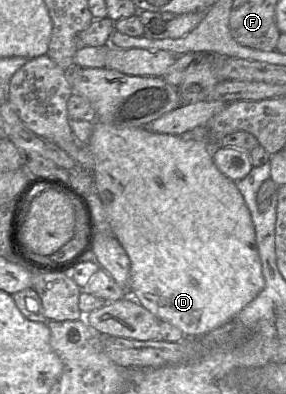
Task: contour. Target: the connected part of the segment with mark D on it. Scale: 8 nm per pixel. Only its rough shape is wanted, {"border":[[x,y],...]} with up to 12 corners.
{"border":[[97,120],[129,294],[197,338],[265,288],[211,150]]}

